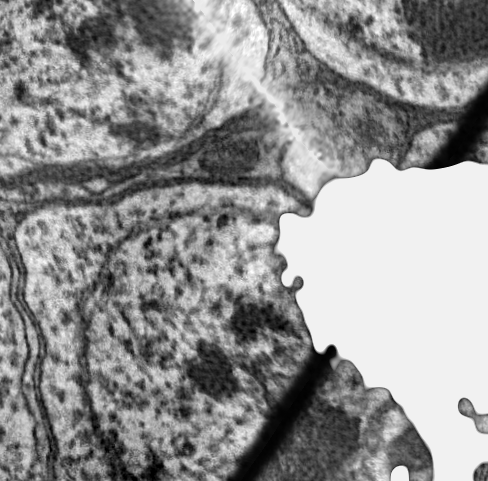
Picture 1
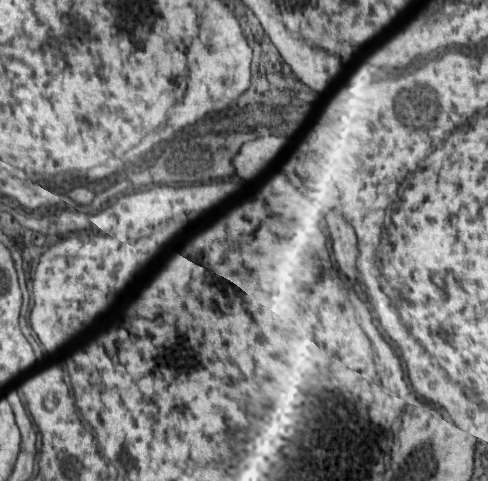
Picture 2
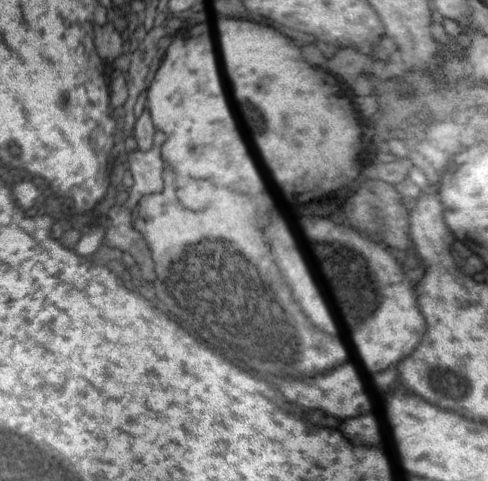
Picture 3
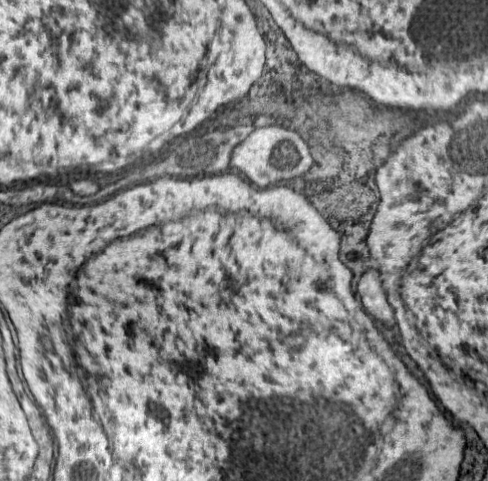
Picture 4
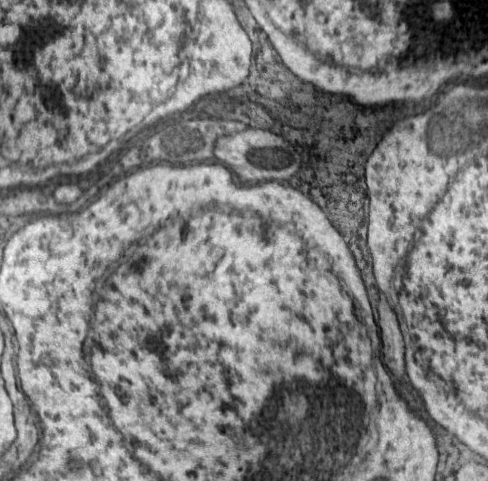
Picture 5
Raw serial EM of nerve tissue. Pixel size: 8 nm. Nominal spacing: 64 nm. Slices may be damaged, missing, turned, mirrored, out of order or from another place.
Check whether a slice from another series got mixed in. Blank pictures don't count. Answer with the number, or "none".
3

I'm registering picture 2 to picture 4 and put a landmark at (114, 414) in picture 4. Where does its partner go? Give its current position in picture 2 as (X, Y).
(103, 407)

